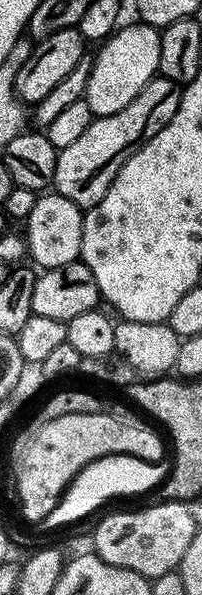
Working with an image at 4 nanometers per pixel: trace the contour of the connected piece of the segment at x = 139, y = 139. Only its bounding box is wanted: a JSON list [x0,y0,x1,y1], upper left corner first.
[53,77,182,209]

